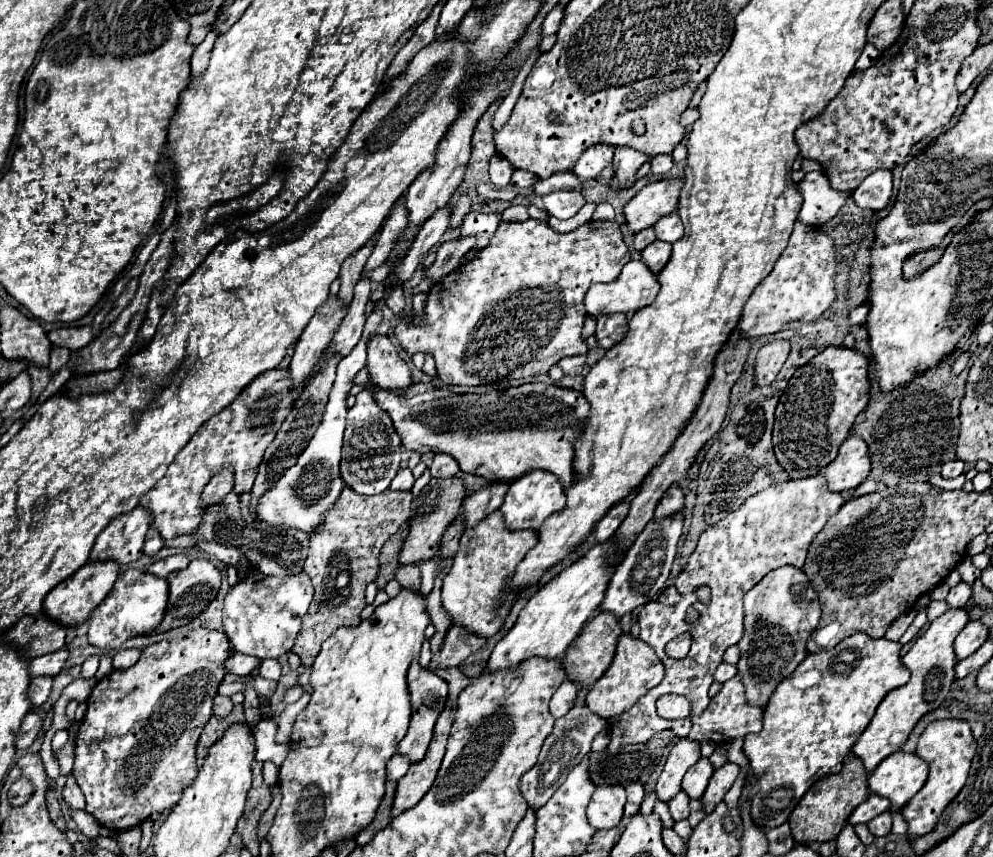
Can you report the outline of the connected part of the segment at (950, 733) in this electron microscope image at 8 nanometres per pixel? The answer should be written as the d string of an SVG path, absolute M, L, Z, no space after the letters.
M942 719L930 723L924 729L924 733L918 739L916 755L928 763L930 773L924 787L910 799L910 803L906 803L906 807L902 807L902 815L908 821L906 837L922 835L934 829L934 823L938 823L938 815L942 815L946 803L950 803L950 799L954 799L954 795L958 795L958 791L964 787L974 753L976 741L972 737L970 723L964 719Z

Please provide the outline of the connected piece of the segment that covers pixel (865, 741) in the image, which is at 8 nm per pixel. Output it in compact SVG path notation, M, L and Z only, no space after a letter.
M966 607L948 609L942 617L938 617L936 621L930 623L928 631L924 635L920 635L916 639L916 643L912 645L912 649L902 657L902 663L912 673L910 681L902 687L892 689L882 699L882 703L876 709L874 719L866 727L864 735L858 737L858 743L852 747L854 755L858 755L864 761L866 771L874 771L882 759L900 751L900 747L908 739L908 735L910 735L912 727L918 723L918 719L924 713L928 713L932 709L938 709L944 703L944 699L950 691L950 683L954 681L954 669L956 669L956 663L958 663L952 643L968 621L970 621L970 611Z

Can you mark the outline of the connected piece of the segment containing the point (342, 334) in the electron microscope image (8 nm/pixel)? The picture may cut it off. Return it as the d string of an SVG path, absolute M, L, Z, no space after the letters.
M360 277L358 283L356 283L356 289L354 289L354 299L348 307L348 313L346 313L346 319L342 321L342 325L338 327L330 347L340 353L342 357L348 355L352 351L352 347L358 343L360 335L362 335L362 327L364 327L364 321L366 321L366 315L364 315L364 307L366 307L366 301L370 299L370 279L368 277Z

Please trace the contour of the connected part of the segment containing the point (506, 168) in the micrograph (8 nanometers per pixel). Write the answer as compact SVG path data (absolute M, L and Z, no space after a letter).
M494 155L490 159L490 181L496 187L506 187L510 183L510 177L514 173L514 167L500 155Z

